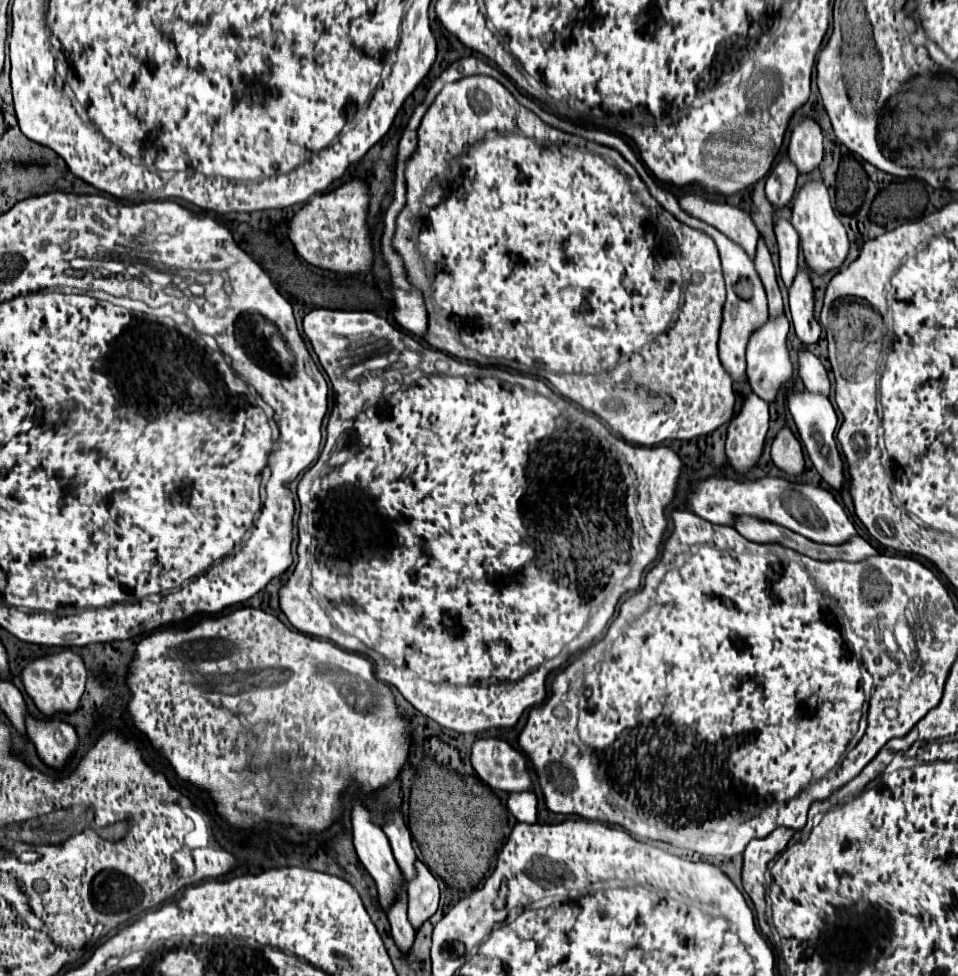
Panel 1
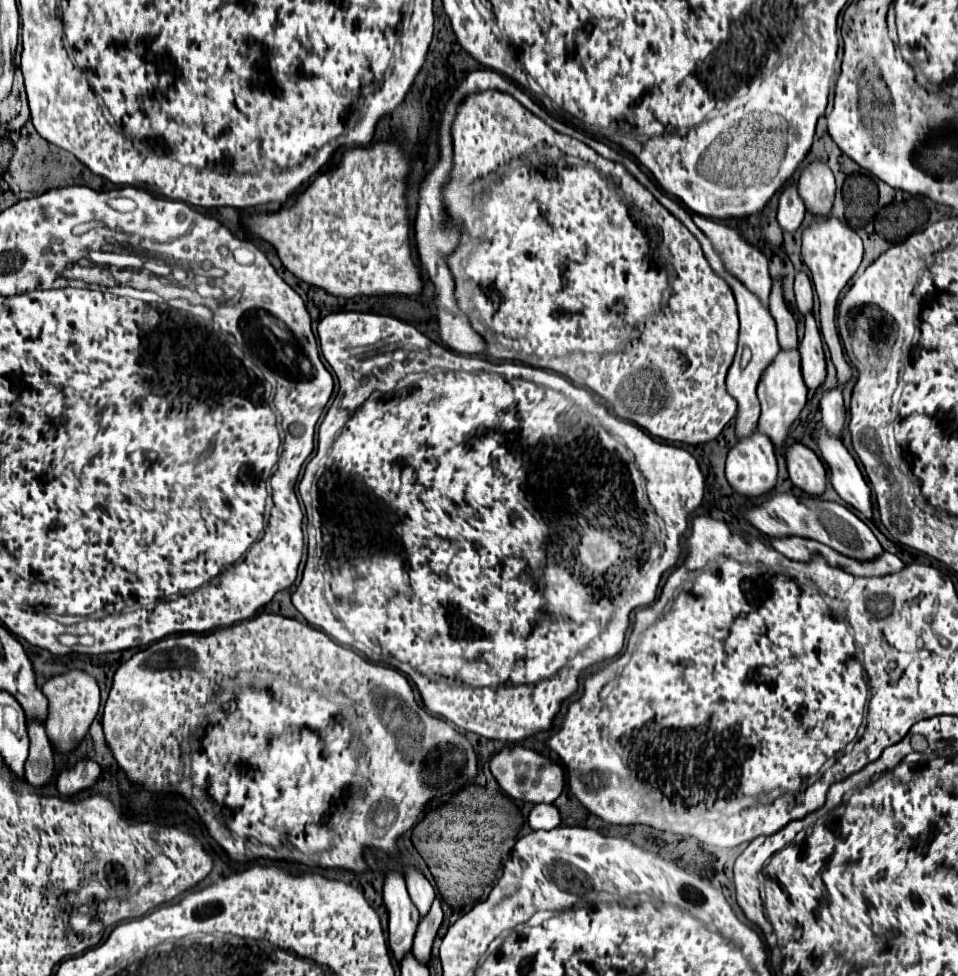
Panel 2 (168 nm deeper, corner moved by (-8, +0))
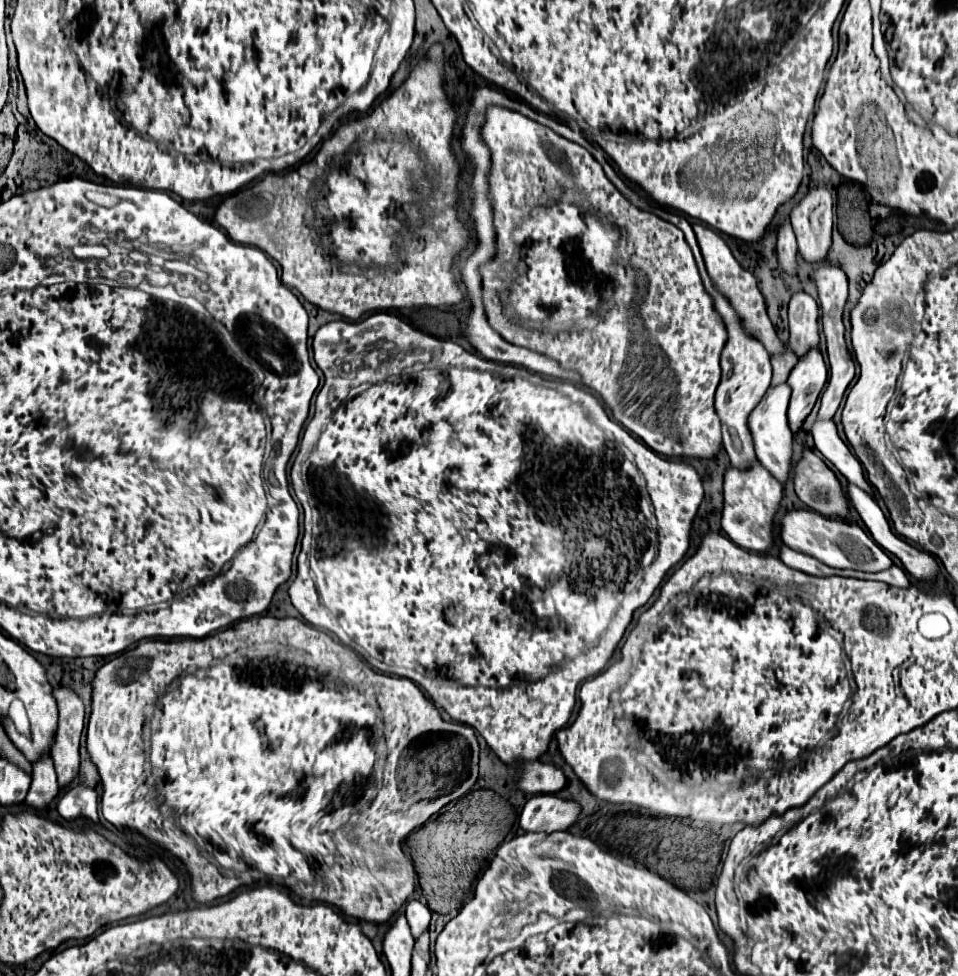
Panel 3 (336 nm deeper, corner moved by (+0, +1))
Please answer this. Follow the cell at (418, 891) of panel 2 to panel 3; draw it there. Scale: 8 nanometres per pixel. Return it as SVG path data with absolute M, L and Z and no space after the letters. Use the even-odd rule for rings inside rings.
M416 899L406 905L404 917L406 917L408 925L410 925L410 931L412 931L412 937L414 939L418 939L430 927L430 909L426 905L418 903Z

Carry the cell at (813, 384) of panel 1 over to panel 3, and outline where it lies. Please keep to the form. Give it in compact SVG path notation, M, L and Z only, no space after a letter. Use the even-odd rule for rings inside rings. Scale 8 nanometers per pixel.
M816 421L812 427L812 435L814 435L814 445L816 449L848 479L848 483L860 487L862 491L866 491L870 497L874 497L874 489L872 485L866 481L864 477L864 469L862 463L856 459L856 455L848 449L848 445L838 437L836 433L836 425L834 421Z

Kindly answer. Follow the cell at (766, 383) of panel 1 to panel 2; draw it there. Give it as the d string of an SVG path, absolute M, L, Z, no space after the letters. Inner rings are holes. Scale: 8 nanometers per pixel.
M796 348L790 350L780 350L774 358L774 362L770 362L770 366L764 370L760 382L758 382L758 398L762 404L762 416L758 420L758 428L770 436L770 440L774 444L782 444L786 440L788 428L790 424L798 418L800 410L806 404L806 384L804 378L800 374L800 352Z

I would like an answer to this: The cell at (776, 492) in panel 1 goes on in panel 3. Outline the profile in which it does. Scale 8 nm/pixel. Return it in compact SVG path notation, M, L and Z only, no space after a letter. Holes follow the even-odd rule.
M790 511L782 519L782 529L780 529L782 541L806 555L812 555L824 565L838 567L838 569L856 569L856 571L882 571L892 565L890 555L870 537L866 535L858 525L846 523L842 519L830 519L824 517L816 511Z

